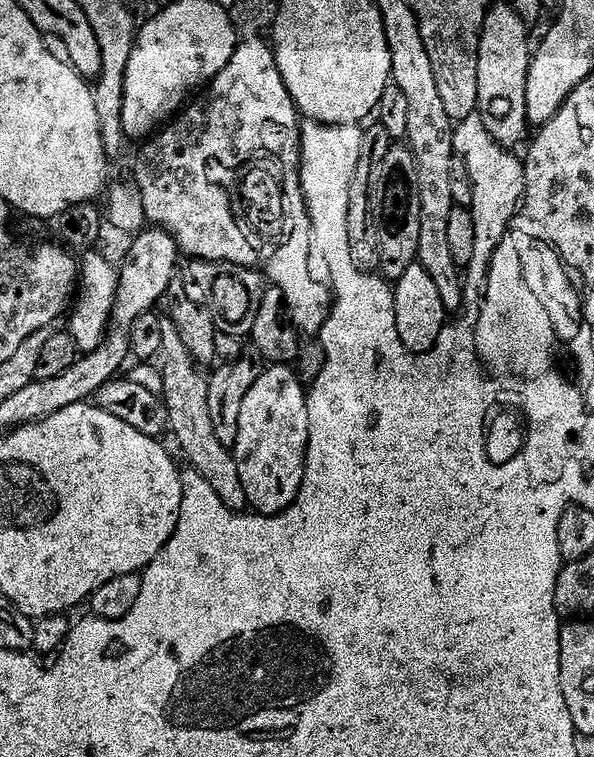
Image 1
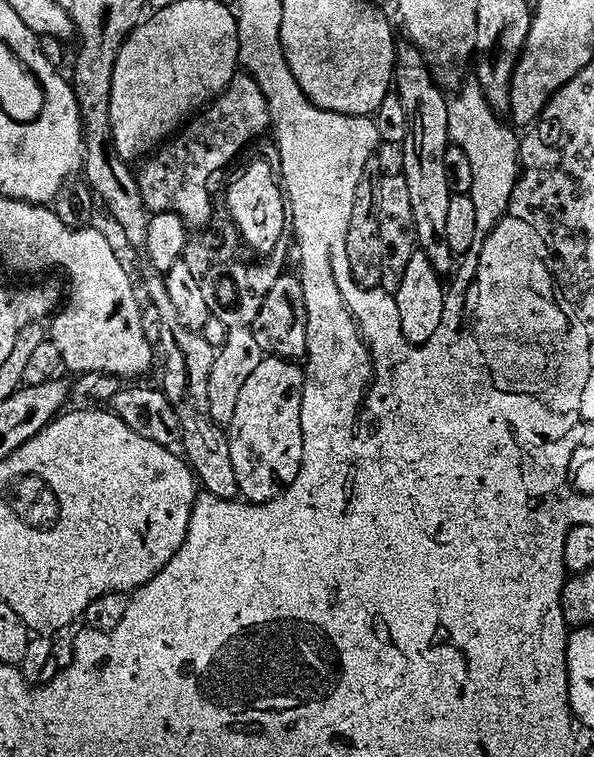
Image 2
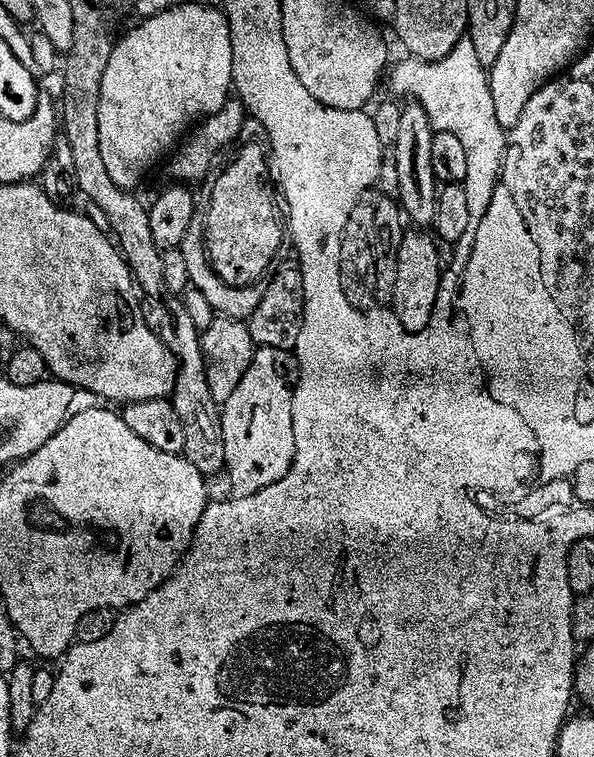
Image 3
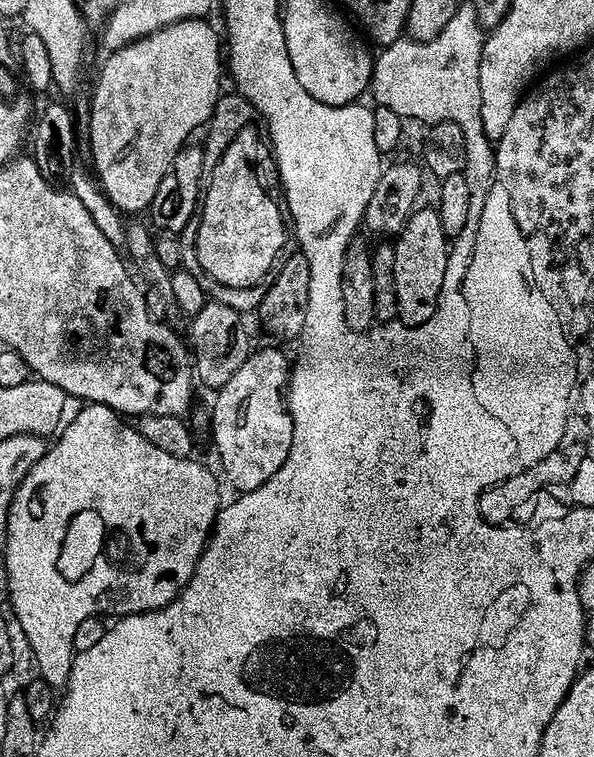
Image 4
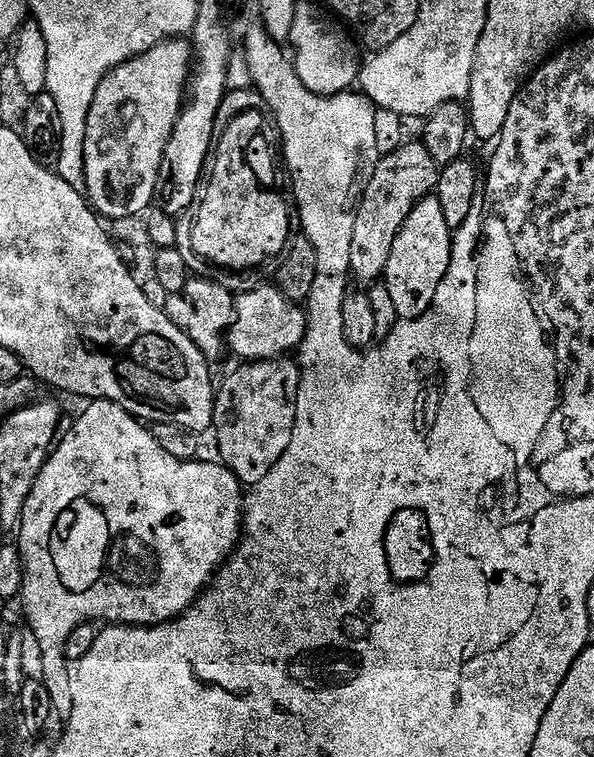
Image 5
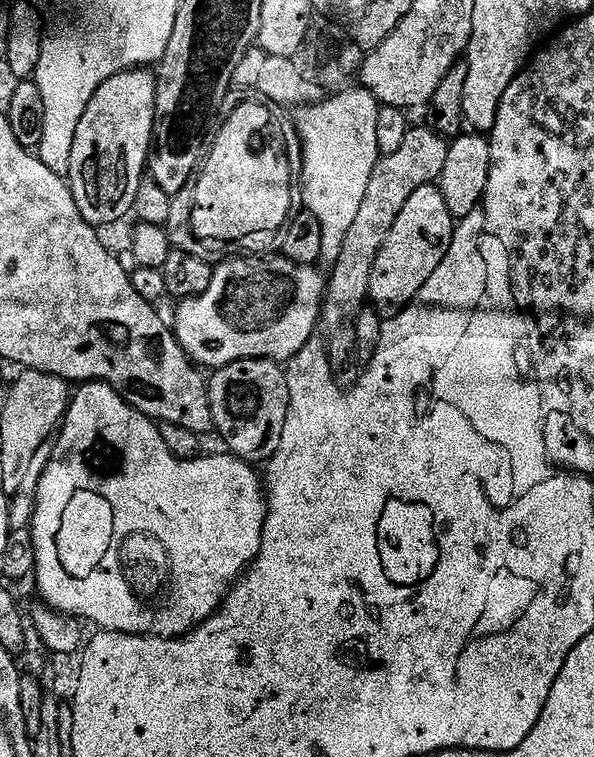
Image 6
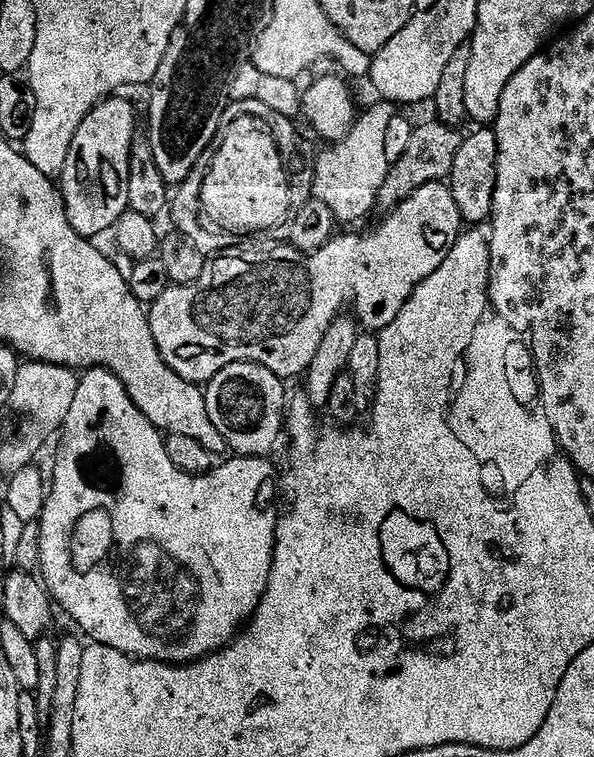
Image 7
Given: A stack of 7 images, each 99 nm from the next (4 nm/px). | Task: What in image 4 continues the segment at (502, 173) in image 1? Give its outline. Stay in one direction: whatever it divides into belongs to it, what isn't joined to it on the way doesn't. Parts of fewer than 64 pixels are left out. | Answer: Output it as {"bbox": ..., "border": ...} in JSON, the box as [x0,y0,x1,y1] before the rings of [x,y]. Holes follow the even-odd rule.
{"bbox":[371,2,498,222],"border":[[[465,2],[454,14],[454,22],[438,34],[438,38],[417,42],[411,38],[401,38],[396,44],[389,44],[384,52],[375,57],[374,71],[372,74],[371,95],[376,95],[376,104],[381,108],[389,108],[403,116],[405,121],[428,120],[427,122],[439,122],[449,120],[458,126],[466,134],[466,158],[468,169],[463,176],[470,185],[470,214],[473,221],[479,222],[482,218],[482,210],[486,210],[486,198],[490,198],[490,190],[498,178],[496,171],[496,149],[493,141],[488,139],[482,122],[482,54],[484,53],[484,41],[486,29],[480,25],[478,10],[471,2]]]}

